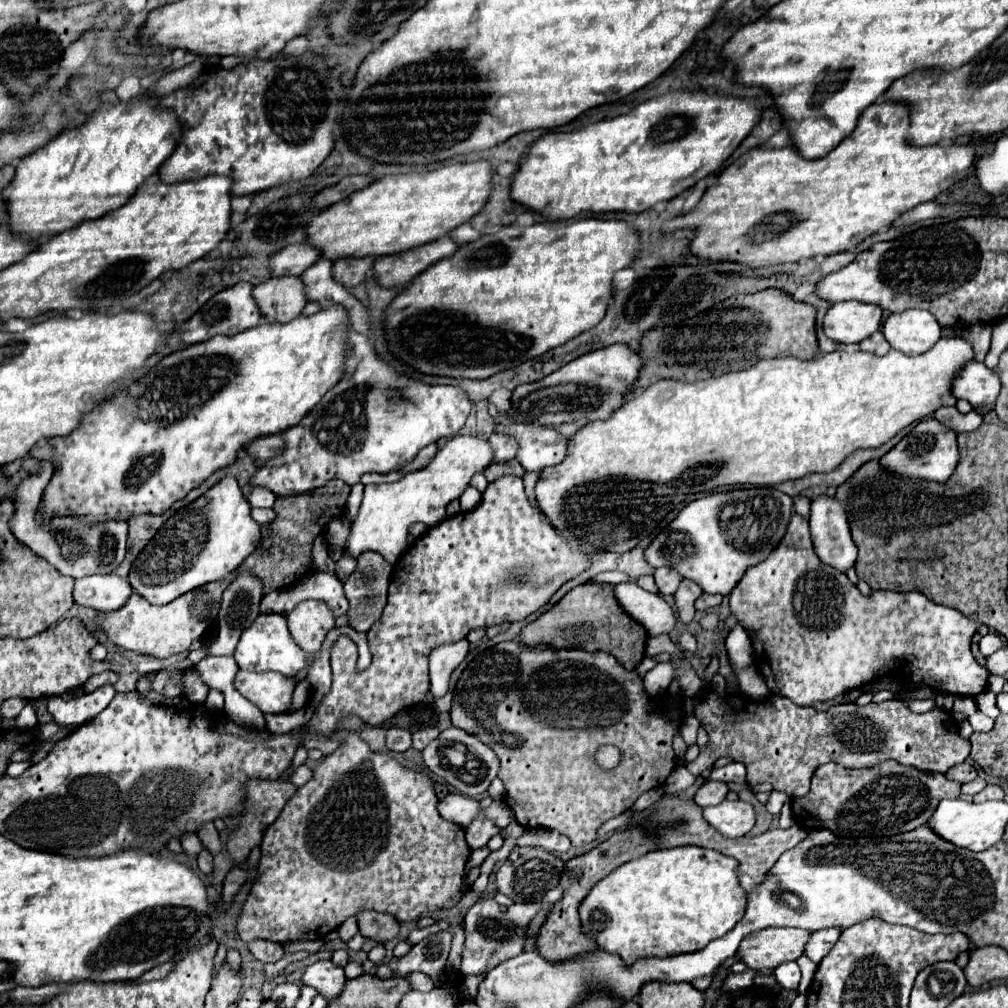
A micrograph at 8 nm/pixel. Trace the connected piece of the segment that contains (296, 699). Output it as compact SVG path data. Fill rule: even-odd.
M307 680L298 682L292 696L290 712L294 712L296 709L300 709L300 707L305 705L309 697L310 689L311 686Z

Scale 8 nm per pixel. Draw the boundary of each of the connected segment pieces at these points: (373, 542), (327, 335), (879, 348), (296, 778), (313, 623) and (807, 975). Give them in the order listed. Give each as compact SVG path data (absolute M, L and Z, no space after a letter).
M456 435L448 439L442 449L438 449L436 457L428 467L408 473L396 483L366 485L360 513L352 523L350 539L346 543L348 555L358 557L362 551L372 549L394 565L408 549L408 527L418 521L428 527L440 523L440 519L446 517L446 505L458 499L462 491L470 485L472 475L484 471L492 461L494 451L486 439Z
M332 305L330 309L322 309L316 315L310 317L296 317L288 323L262 323L254 329L248 329L244 333L238 333L234 337L212 337L208 341L202 343L194 343L188 345L180 351L174 351L170 355L166 355L162 361L156 363L156 367L152 367L142 379L138 379L136 383L128 385L128 389L120 389L116 391L110 399L96 403L88 413L84 413L80 417L78 427L66 435L66 437L52 437L48 439L48 445L54 451L54 475L50 479L50 483L44 489L42 495L42 503L44 503L44 521L50 523L52 517L78 517L86 523L104 523L110 519L118 519L118 521L128 521L130 517L142 515L142 513L150 513L150 515L162 515L164 511L168 511L176 501L184 499L192 489L196 489L198 485L202 485L214 471L224 469L228 465L232 465L238 459L238 451L248 447L254 439L264 437L264 435L276 435L282 433L286 429L290 429L292 425L300 423L300 419L314 409L314 405L324 397L324 393L328 389L332 389L344 375L344 353L346 353L346 337L348 337L348 319L346 319L346 309L340 305Z
M876 331L874 335L870 335L868 339L860 341L860 349L862 351L870 351L870 353L876 353L876 355L884 355L890 351L890 343L884 339L882 331Z
M302 765L302 767L296 769L296 773L292 775L290 781L292 781L296 787L302 787L302 785L306 785L310 779L312 779L312 769L308 769L306 765Z
M304 601L296 605L286 613L286 621L296 645L310 653L320 651L326 633L334 627L332 611L328 611L328 605L320 601Z
M802 955L800 959L798 959L798 963L800 963L800 971L802 971L802 981L800 981L800 993L806 993L808 991L808 987L810 987L810 981L812 981L812 977L814 977L814 971L816 971L816 965L806 957L806 955Z

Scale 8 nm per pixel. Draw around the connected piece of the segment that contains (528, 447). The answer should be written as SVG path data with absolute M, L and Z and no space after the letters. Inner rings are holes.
M496 425L496 429L518 439L520 449L516 459L526 471L542 471L548 465L560 463L568 449L568 439L558 435L554 429L534 431L526 425Z

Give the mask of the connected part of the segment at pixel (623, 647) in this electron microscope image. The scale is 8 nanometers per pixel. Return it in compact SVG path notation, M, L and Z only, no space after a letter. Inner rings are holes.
M584 583L566 593L550 611L540 615L536 621L528 623L520 639L524 645L554 645L556 649L584 649L584 651L604 651L616 657L616 661L632 671L644 659L646 629L634 621L618 603L614 595L614 585L610 583Z

